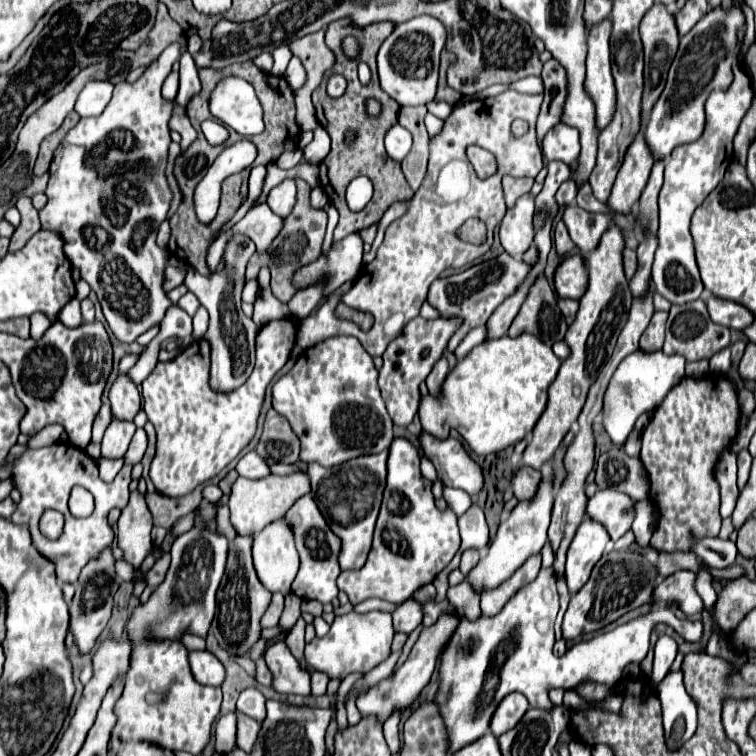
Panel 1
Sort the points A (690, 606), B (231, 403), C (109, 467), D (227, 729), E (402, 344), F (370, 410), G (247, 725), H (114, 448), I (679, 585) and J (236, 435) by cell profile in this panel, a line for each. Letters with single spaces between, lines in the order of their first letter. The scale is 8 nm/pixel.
A I
B J
C
D
E
F
G
H

